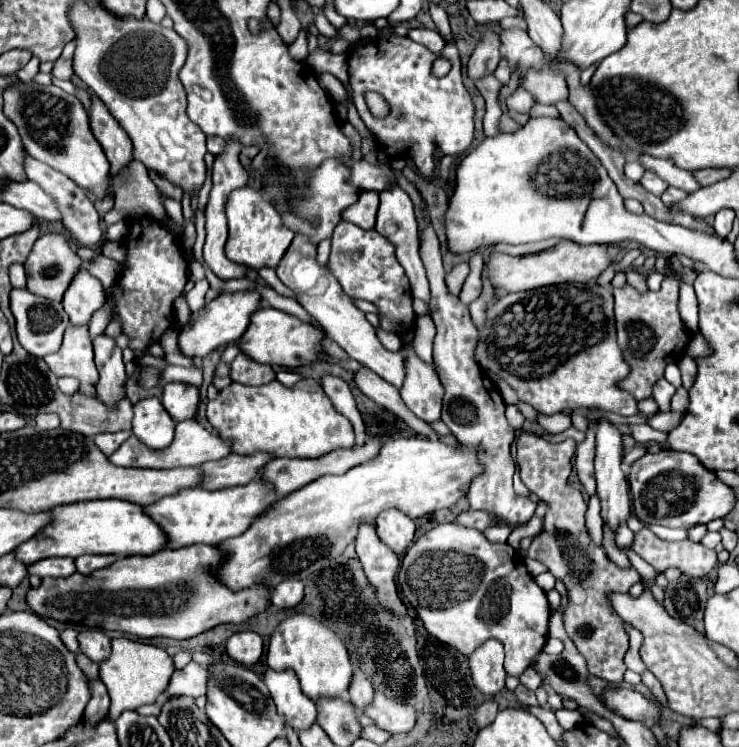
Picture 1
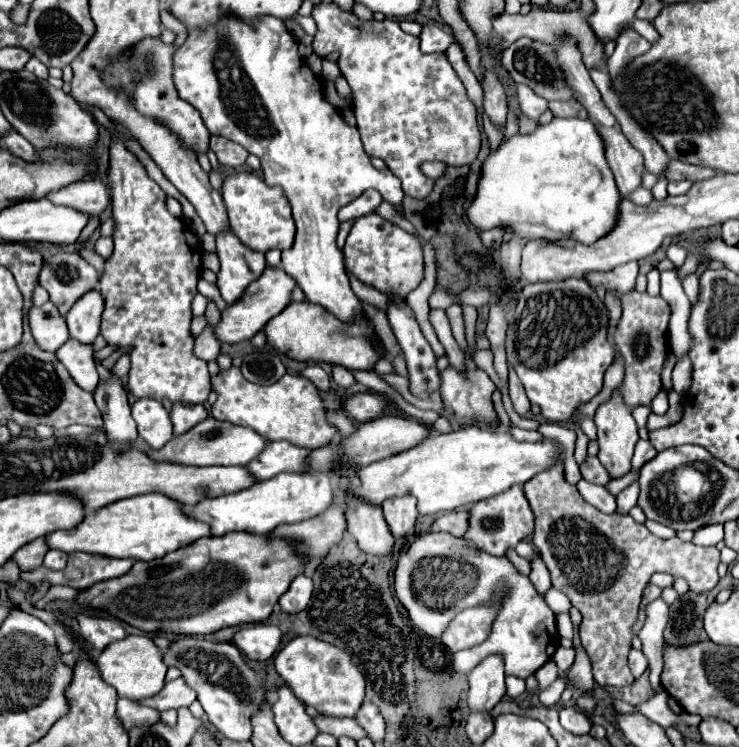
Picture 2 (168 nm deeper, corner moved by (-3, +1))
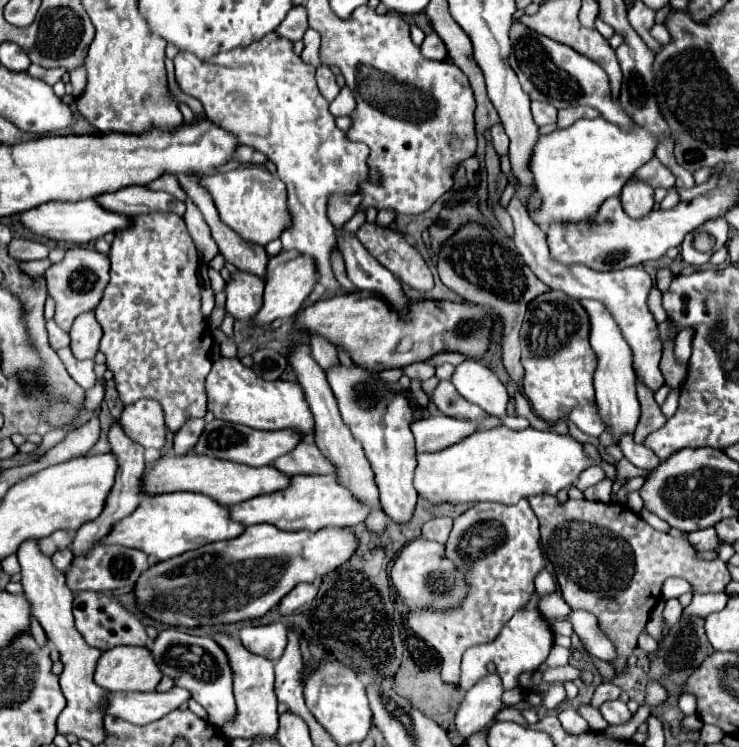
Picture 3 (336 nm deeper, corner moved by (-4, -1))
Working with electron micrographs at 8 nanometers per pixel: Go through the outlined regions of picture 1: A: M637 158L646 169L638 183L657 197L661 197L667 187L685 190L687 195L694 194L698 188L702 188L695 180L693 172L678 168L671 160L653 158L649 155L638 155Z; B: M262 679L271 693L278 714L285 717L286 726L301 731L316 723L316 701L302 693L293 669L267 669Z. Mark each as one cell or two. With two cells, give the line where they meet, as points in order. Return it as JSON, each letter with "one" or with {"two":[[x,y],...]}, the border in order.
{"A":{"two":[[646,170],[650,169],[668,186]]},"B":"one"}

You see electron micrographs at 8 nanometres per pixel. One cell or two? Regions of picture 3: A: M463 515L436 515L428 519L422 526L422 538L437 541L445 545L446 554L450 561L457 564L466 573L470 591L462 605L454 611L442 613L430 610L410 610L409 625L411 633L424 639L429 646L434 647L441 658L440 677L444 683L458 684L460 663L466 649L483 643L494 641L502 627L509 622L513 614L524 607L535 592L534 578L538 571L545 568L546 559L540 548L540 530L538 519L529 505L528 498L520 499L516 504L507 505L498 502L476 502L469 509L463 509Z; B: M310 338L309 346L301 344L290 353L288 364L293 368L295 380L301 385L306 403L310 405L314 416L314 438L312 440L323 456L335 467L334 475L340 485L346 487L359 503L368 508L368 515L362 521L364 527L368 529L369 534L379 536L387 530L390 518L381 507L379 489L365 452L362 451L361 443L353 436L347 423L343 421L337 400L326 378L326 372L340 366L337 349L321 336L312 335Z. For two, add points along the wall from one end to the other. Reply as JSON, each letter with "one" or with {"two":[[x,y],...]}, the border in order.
{"A":{"two":[[453,516],[452,528],[444,544]]},"B":{"two":[[309,345],[309,353],[313,360],[322,370],[326,371]]}}

